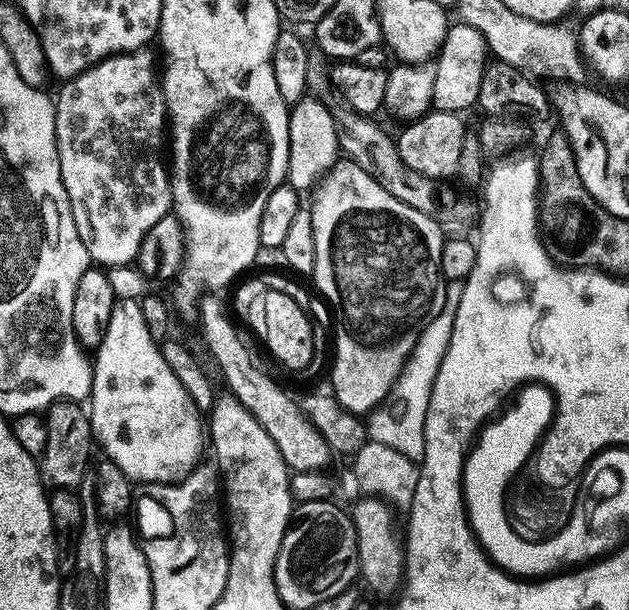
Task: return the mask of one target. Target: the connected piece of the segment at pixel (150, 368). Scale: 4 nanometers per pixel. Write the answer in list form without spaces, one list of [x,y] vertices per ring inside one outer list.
[[[119,299],[108,318],[108,326],[101,344],[96,349],[92,360],[94,387],[88,397],[88,415],[90,427],[95,441],[102,443],[105,455],[131,482],[143,480],[146,484],[170,486],[181,482],[199,467],[198,455],[204,448],[204,420],[200,417],[200,409],[192,402],[192,398],[180,386],[176,374],[164,362],[159,341],[148,334],[148,326],[144,322],[142,305],[138,300]]]

